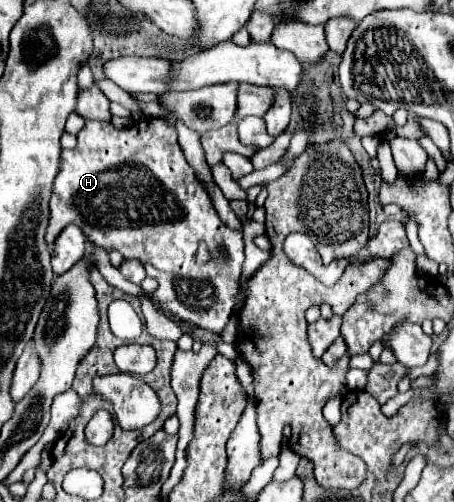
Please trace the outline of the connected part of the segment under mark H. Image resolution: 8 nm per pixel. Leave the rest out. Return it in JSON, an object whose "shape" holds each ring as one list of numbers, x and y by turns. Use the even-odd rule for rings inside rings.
{"shape":[[143,118,143,120,137,120,133,126,123,128,123,130,115,128,111,122,89,120,89,122,85,122,83,130,77,134,77,140,79,140,79,144,77,144,75,150,63,150,63,152,61,152,61,166,59,166,59,174,57,174,57,178,55,178,55,190,53,190,51,204,49,204,49,206,51,206,51,220,49,220,49,228,47,228,47,242,49,242,49,246,53,246,53,240,57,238,57,234,59,234,65,226,75,224,75,226,83,228,87,240,93,242,95,246,101,246,101,248,105,248,107,252,109,252,109,250,119,250,119,252,123,254,123,258,137,258,137,260,145,266,147,276,151,276,151,278,155,278,155,280,159,282,159,288,151,294,151,298,153,298,159,306,163,306,165,310,169,310,169,312,171,312,175,318,179,318,179,320,191,322,191,324,195,324,195,326,199,326,199,328,203,328,203,330,209,330,209,332,217,332,217,334,219,334,219,332,225,328,225,324,227,324,227,320,229,320,229,316,231,316,231,312,233,312,233,304,235,304,235,294,237,294,237,284,239,284,239,274,241,274,239,270,241,270,243,258,245,258,245,254,243,254,243,248,245,248,245,244,243,244,243,234,237,232,237,230,227,228,227,226,221,222,221,218,217,216,217,210,213,208,213,202,211,202,211,196,209,196,205,184,197,178,197,172,187,164,187,160,185,160,185,156,183,156,183,150,181,150,179,142,177,142,177,132,175,132,175,128,169,126,169,124,167,124,165,120,161,120,161,118],[201,240,207,242,211,254,215,256,215,258,211,260,211,264,203,264,203,266,199,266,199,264,195,262,197,244,199,244]]}

